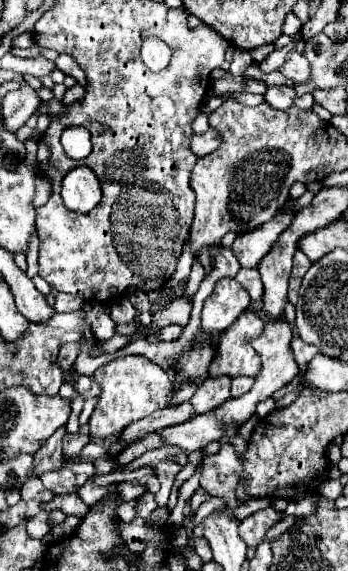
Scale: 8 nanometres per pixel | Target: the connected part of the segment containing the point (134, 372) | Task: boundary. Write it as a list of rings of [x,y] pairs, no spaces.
[[[145,356],[115,358],[109,364],[101,366],[93,376],[103,388],[99,396],[99,404],[89,418],[93,438],[105,440],[105,438],[117,436],[129,424],[153,414],[155,410],[165,408],[173,392],[173,382],[167,376],[167,372]]]

